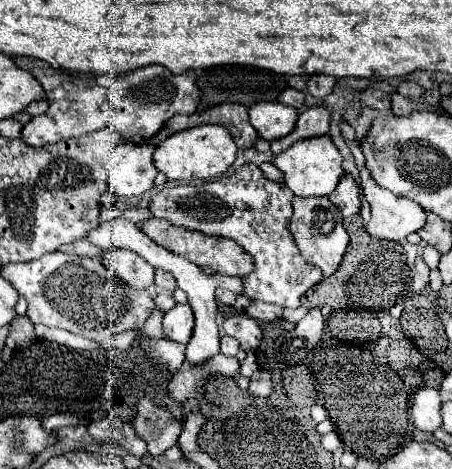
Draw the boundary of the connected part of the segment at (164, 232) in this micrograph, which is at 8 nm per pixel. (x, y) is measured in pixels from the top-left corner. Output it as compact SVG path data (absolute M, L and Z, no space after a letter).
M150 217L144 221L144 225L140 227L152 241L156 241L158 245L162 245L164 249L176 253L176 255L182 255L186 257L188 261L192 261L194 265L198 267L210 267L214 269L216 273L222 273L222 275L236 275L236 277L242 277L246 273L252 271L252 257L238 245L234 243L232 239L226 239L226 237L210 237L210 235L202 235L198 231L188 231L188 229L182 229L182 227L176 227L164 219L158 219L158 217Z

